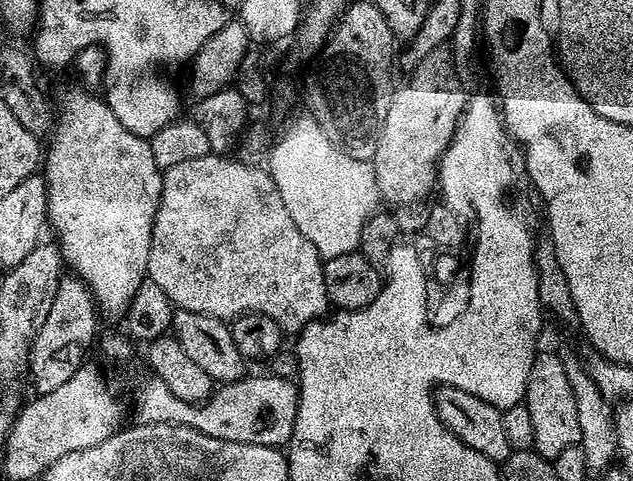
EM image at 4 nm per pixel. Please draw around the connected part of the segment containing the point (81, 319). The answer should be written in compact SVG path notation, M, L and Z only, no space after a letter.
M75 277L61 278L58 293L54 293L54 305L50 305L50 313L46 313L46 321L42 321L42 329L38 329L28 354L27 374L30 379L32 375L32 383L36 386L36 389L34 389L36 395L45 395L60 388L65 381L70 381L70 377L74 377L74 373L78 373L80 367L85 366L84 354L87 353L92 338L94 338L93 343L97 338L96 315L98 316L96 300L92 298L88 286L81 279Z

